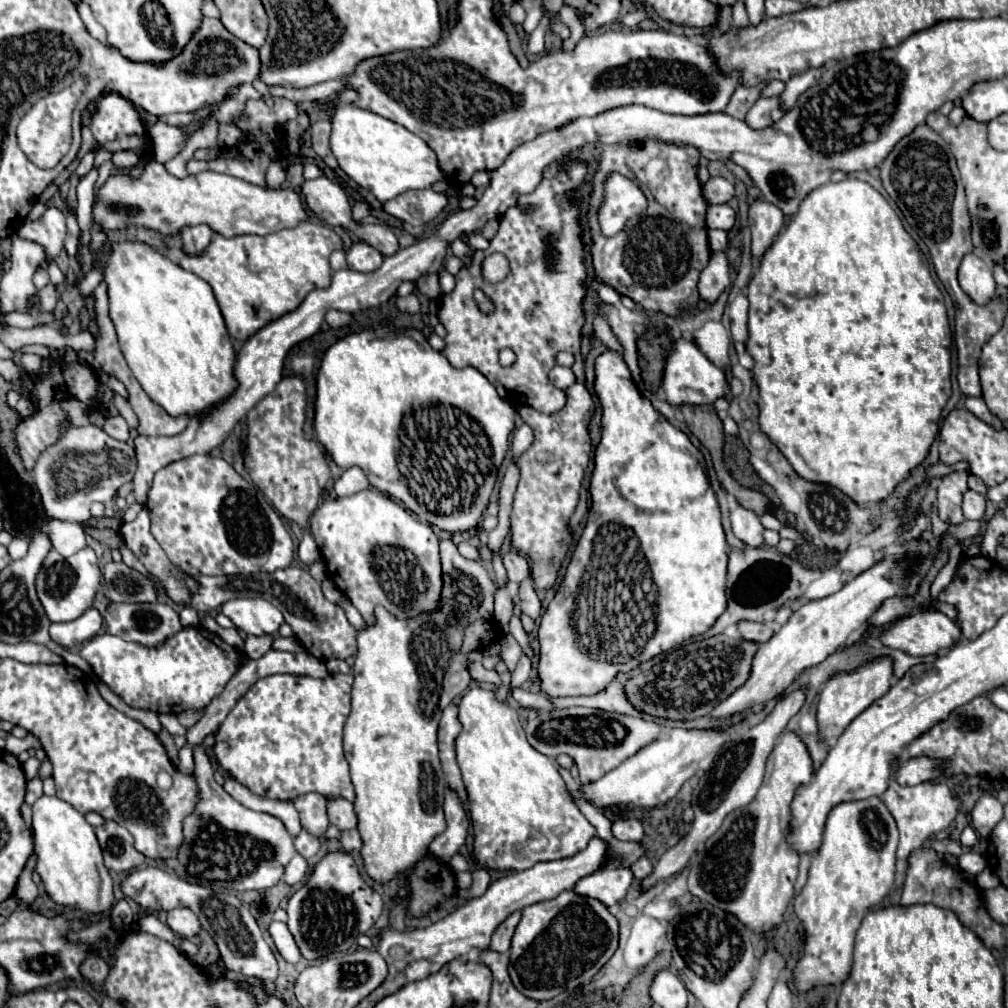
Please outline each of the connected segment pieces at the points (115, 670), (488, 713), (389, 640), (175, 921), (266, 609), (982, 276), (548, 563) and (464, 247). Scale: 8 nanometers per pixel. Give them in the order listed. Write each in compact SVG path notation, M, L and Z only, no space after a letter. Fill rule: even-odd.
M190 626L170 636L160 646L142 646L126 642L110 632L88 640L80 656L92 666L94 674L108 684L128 706L144 708L158 714L180 714L184 710L202 710L220 696L228 680L238 672L244 654L226 644L220 636L206 628Z
M480 686L468 688L466 694L458 702L458 720L462 724L462 732L456 738L456 758L462 772L462 780L468 790L468 808L470 820L474 826L474 854L480 864L494 870L526 870L536 862L544 860L560 860L568 858L588 846L588 842L596 836L596 828L584 818L578 806L568 798L566 784L554 766L554 760L536 752L524 734L518 712L508 704L496 698L496 692L484 690ZM542 834L546 838L546 846L542 850L534 850L530 840Z
M450 538L440 540L440 558L444 584L436 610L422 612L418 618L400 620L386 612L384 606L376 606L376 622L358 630L358 652L352 666L352 710L344 724L344 752L350 764L352 784L356 788L354 806L360 818L358 832L364 842L362 856L366 872L376 882L388 882L416 864L428 852L432 838L444 830L444 774L436 746L438 722L442 710L458 698L472 680L468 670L470 660L462 652L466 626L476 620L492 620L494 614L494 594L498 588L482 564L462 558ZM456 628L460 628L460 642L452 640L452 632Z
M174 908L166 914L166 922L172 928L174 934L182 936L182 938L192 938L198 934L200 930L200 922L196 918L196 914L188 908Z
M234 598L222 604L220 612L246 634L276 634L284 622L280 610L264 598Z
M968 252L958 268L958 282L962 290L976 302L984 304L996 294L996 282L992 278L990 266L978 258L974 252Z
M576 380L570 388L566 388L566 406L556 414L544 414L530 406L520 406L518 412L522 420L534 430L534 442L520 458L520 482L510 514L510 546L516 548L522 556L534 560L532 578L540 588L546 590L554 584L560 562L572 542L568 532L568 518L580 502L580 486L592 452L588 424L594 414L594 402L588 388ZM540 452L550 454L546 464L538 462L536 456Z
M460 238L456 239L456 242L452 244L452 250L454 250L454 254L462 260L462 264L464 266L470 266L470 262L472 262L472 250L470 250L470 246L466 244L466 242L462 242Z

